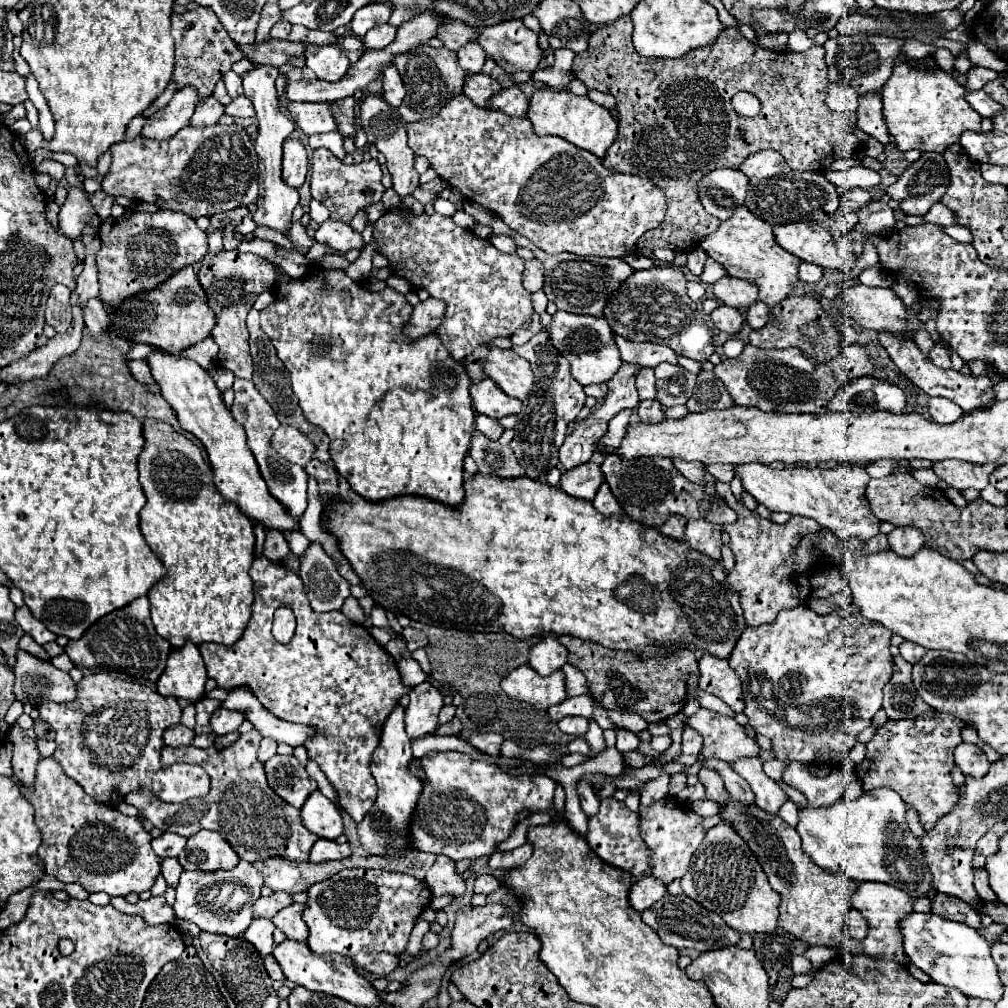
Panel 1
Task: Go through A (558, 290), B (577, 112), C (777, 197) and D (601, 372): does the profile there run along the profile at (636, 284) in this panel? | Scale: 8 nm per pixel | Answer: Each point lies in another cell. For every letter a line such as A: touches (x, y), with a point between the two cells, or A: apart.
A: touches (613, 291)
B: apart
C: apart
D: touches (609, 324)

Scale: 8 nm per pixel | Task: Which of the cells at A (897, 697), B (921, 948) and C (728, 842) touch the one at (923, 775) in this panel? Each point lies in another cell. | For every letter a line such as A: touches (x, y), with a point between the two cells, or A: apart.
A: touches (910, 718)
B: apart
C: apart

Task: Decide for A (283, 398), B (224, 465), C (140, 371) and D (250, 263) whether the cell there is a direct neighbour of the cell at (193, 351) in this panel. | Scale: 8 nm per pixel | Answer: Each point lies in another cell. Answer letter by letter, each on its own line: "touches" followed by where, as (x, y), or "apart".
A: apart
B: touches (194, 361)
C: apart
D: touches (217, 349)

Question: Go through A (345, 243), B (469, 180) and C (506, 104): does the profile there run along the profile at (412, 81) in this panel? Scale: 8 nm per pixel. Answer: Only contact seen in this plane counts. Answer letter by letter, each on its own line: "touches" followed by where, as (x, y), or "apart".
A: apart
B: touches (435, 113)
C: apart

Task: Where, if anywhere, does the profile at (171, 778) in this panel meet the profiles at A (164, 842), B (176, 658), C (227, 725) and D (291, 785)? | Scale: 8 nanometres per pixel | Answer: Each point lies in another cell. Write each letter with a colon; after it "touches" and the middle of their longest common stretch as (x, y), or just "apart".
A: apart
B: touches (163, 695)
C: apart
D: apart

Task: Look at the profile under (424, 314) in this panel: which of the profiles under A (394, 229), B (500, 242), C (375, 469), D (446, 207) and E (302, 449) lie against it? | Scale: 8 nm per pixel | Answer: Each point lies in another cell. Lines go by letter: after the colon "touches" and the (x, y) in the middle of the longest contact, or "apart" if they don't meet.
A: touches (444, 309)
B: apart
C: touches (404, 326)
D: apart
E: apart

